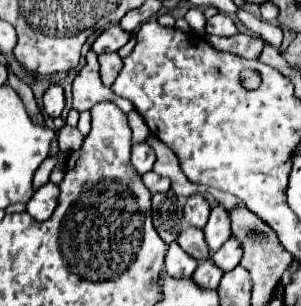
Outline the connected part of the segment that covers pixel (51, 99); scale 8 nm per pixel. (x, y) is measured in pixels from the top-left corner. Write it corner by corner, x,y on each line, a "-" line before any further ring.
49,86
45,96
43,96
43,110
51,116
57,118
61,114
65,106
65,96
63,96
63,88
61,86

